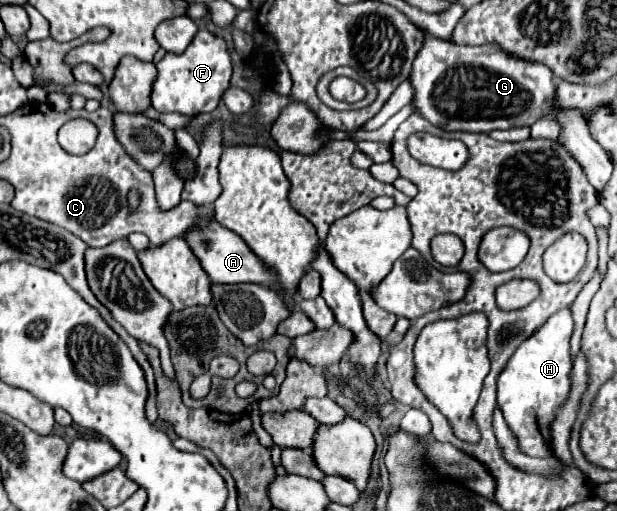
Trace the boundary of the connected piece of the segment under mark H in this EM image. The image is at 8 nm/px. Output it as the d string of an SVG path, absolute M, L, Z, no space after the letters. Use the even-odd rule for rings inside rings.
M560 309L544 323L544 327L540 327L540 331L536 331L516 349L498 377L498 405L508 429L516 435L518 447L524 455L540 457L542 439L550 445L552 421L556 419L556 411L568 401L572 389L572 329L574 321L570 309Z

